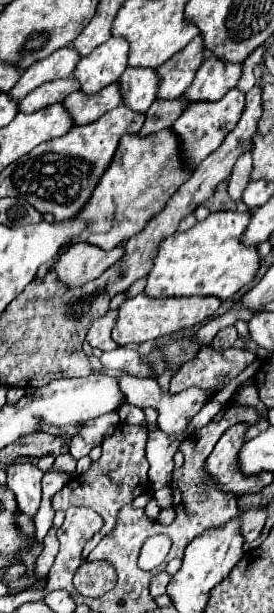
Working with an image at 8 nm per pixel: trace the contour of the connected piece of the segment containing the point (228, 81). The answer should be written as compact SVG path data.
M206 57L192 85L184 91L184 99L188 105L196 101L218 101L230 89L236 87L240 75L242 75L242 65L224 63L216 57Z

